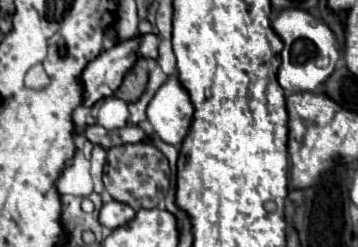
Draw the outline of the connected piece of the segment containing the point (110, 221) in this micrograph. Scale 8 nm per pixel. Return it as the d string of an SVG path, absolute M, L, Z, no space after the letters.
M108 200L100 210L100 224L114 230L114 228L130 222L134 216L136 216L134 208L126 206L126 204L120 204L116 200Z

